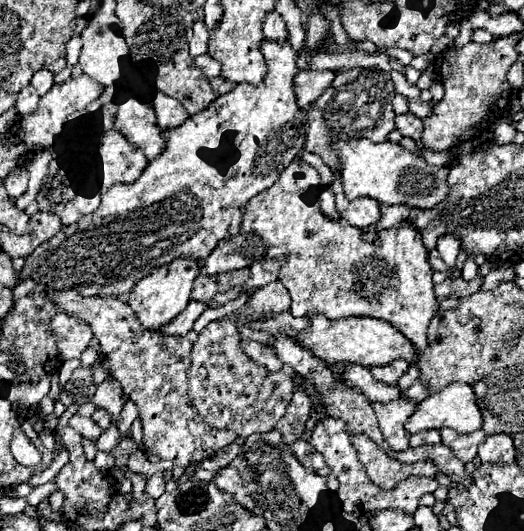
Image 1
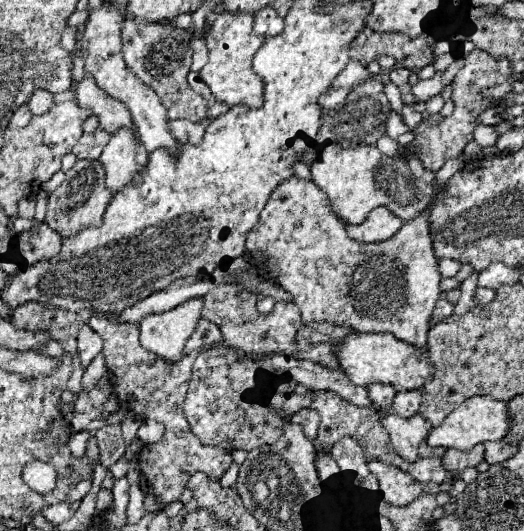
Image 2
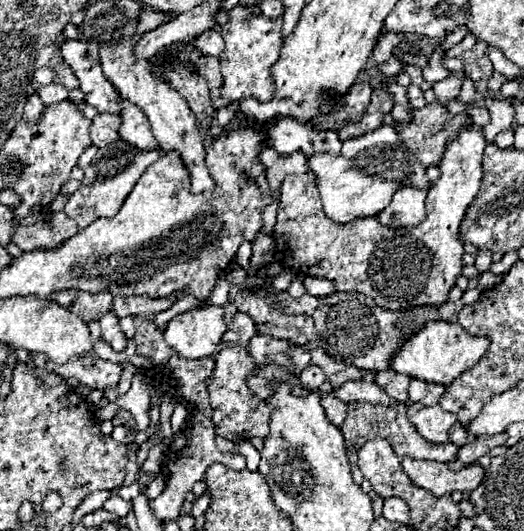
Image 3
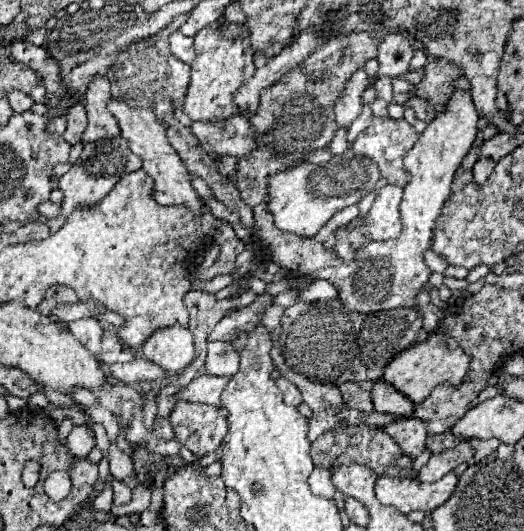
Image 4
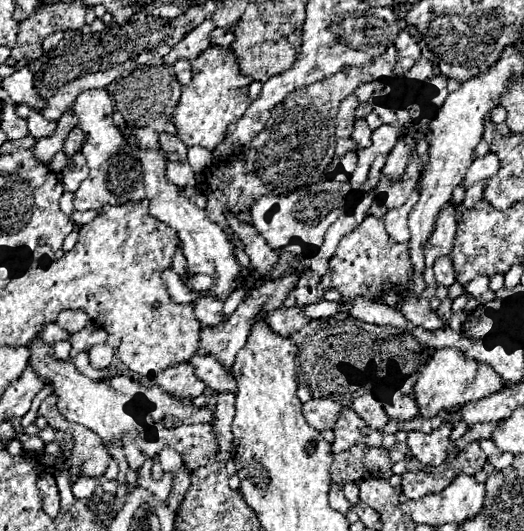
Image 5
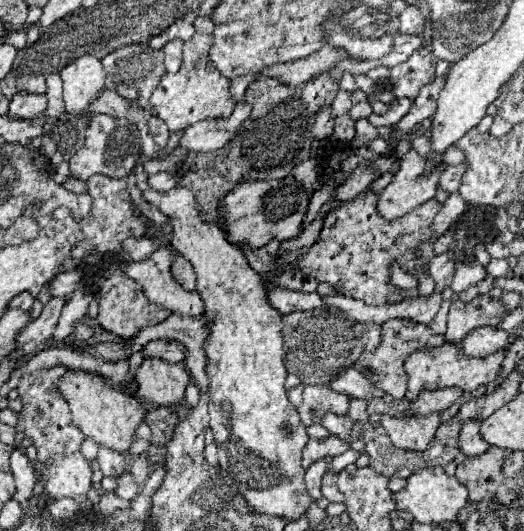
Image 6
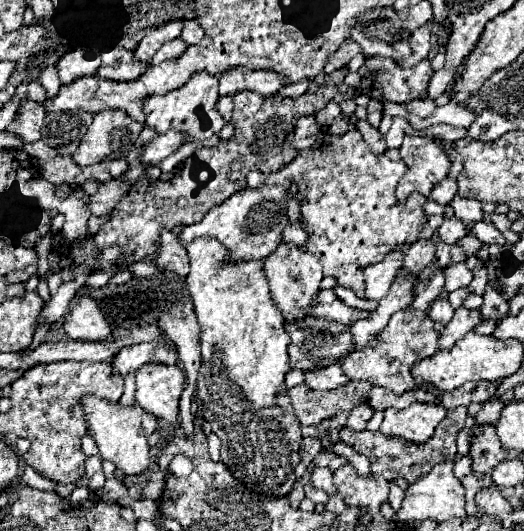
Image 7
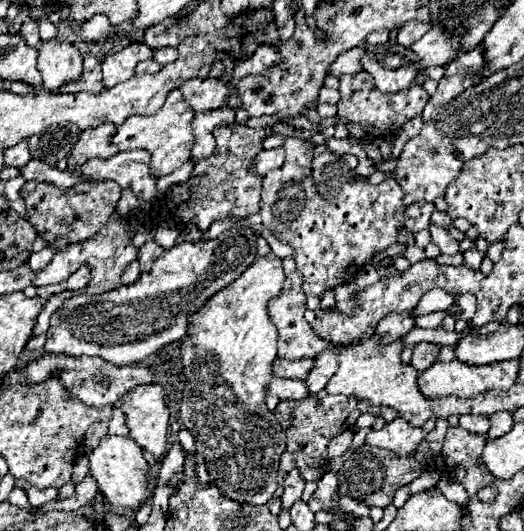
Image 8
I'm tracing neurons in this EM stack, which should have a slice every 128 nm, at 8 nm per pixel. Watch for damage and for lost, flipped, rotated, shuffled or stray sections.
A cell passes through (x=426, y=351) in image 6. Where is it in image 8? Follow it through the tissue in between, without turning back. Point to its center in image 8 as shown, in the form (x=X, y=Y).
(x=445, y=379)

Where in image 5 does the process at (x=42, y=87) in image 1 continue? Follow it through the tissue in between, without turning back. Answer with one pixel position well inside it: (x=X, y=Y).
(x=16, y=129)

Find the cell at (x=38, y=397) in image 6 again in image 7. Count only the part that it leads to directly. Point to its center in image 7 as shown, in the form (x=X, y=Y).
(x=46, y=402)

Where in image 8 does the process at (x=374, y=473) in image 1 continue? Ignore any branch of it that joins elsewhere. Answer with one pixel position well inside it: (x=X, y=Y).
(x=426, y=513)

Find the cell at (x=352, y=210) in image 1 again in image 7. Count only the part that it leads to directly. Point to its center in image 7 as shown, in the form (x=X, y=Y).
(x=428, y=165)

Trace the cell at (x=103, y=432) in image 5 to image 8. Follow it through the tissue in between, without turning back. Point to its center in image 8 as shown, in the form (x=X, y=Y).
(x=117, y=463)

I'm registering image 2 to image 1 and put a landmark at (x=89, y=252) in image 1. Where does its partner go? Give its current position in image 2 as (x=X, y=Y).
(x=98, y=271)

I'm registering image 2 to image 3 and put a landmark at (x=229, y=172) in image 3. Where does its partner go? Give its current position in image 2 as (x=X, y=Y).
(x=206, y=182)

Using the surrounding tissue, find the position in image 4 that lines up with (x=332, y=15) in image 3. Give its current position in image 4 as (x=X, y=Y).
(x=311, y=26)

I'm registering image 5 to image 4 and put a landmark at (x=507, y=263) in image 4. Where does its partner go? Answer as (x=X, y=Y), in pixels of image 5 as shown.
(x=520, y=270)

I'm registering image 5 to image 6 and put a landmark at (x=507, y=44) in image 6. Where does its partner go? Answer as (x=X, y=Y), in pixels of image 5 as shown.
(x=511, y=52)

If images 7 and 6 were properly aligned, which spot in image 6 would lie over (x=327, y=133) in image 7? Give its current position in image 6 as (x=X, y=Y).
(x=327, y=133)

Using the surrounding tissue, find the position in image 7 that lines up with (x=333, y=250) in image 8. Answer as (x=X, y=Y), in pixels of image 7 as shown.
(x=347, y=231)

